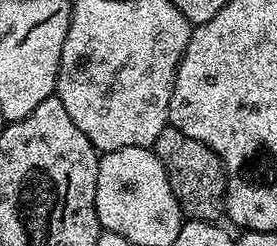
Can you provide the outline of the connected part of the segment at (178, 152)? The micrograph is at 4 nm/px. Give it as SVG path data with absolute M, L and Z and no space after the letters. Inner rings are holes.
M170 124L157 136L153 147L161 164L166 168L168 180L180 204L181 212L190 221L215 222L224 215L226 209L226 174L223 161L201 140L193 140L193 136L185 136Z

